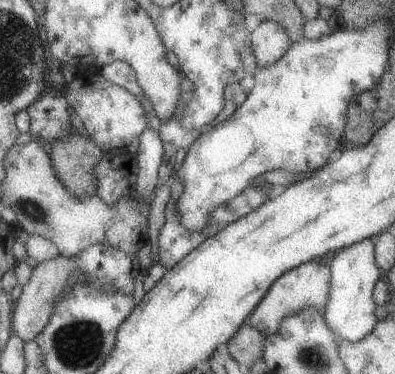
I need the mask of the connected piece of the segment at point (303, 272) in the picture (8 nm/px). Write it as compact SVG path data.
M319 259L303 262L299 266L281 273L279 278L276 278L257 304L255 310L251 313L249 324L263 336L273 336L279 328L279 322L285 316L293 316L305 308L315 308L319 314L325 312L325 304L327 304L327 296L329 296L329 281L330 281L330 266L325 262L320 262Z

